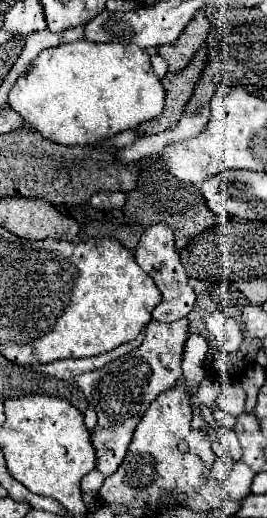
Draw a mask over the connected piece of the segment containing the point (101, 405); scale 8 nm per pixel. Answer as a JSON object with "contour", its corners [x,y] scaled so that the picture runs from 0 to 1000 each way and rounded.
{"contour":[[[667,616],[652,624],[562,620],[547,631],[539,662],[494,681],[390,705],[382,712],[292,724],[277,739],[322,763],[330,782],[367,801],[367,820],[337,832],[345,859],[360,871],[360,909],[390,921],[412,921],[457,894],[494,836],[524,817],[539,793],[562,778],[614,755],[644,751],[682,728],[682,689],[689,662],[704,658],[704,620]]]}

